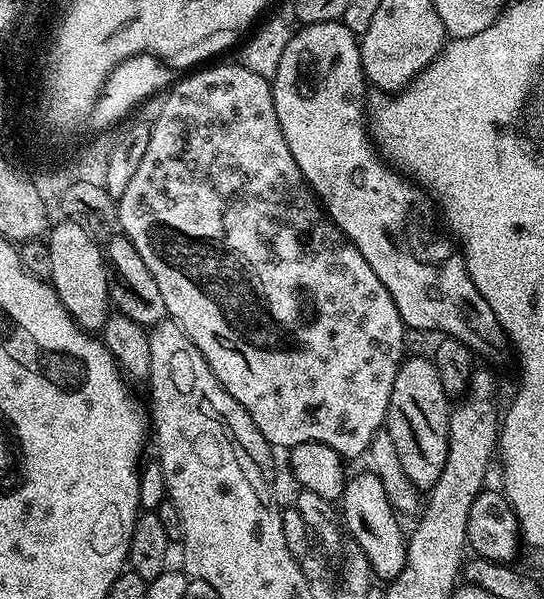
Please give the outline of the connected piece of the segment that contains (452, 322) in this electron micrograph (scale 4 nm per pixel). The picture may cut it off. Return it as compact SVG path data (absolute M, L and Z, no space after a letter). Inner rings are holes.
M341 21L309 23L298 29L300 31L296 30L285 46L274 78L270 80L271 92L285 145L289 145L297 169L301 169L308 187L327 212L327 218L347 236L361 257L369 261L373 273L381 277L381 285L389 289L389 297L393 297L401 313L404 328L440 331L440 336L461 341L476 356L501 358L503 350L509 347L507 334L493 309L489 309L489 301L481 297L481 289L472 281L467 262L442 230L434 231L421 216L415 215L415 202L419 199L416 184L384 160L369 134L369 115L365 110L369 87L363 74L357 36Z

